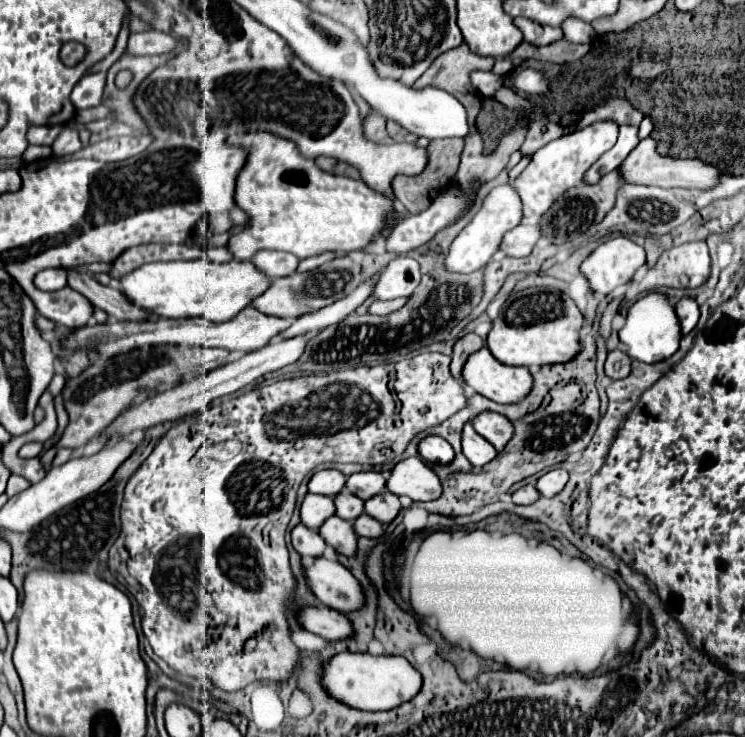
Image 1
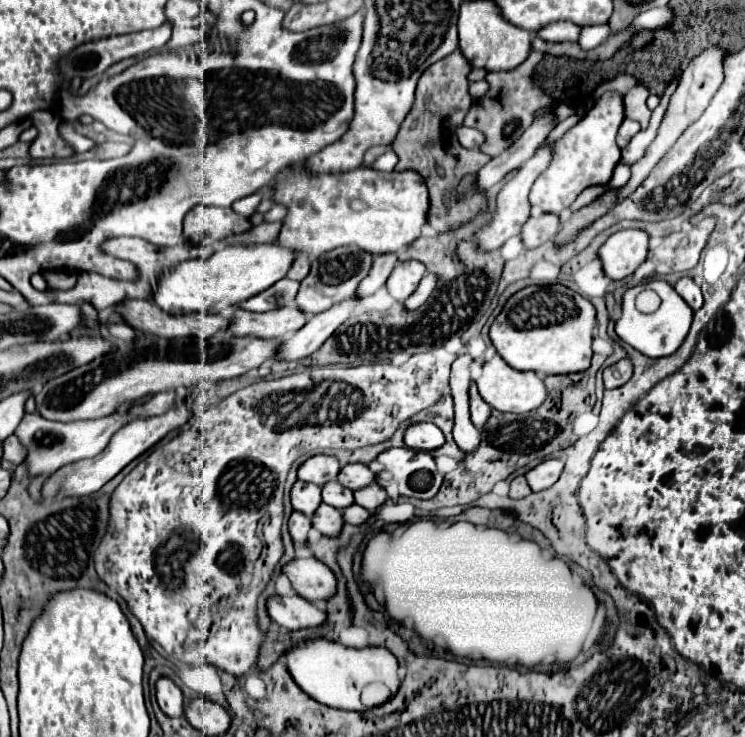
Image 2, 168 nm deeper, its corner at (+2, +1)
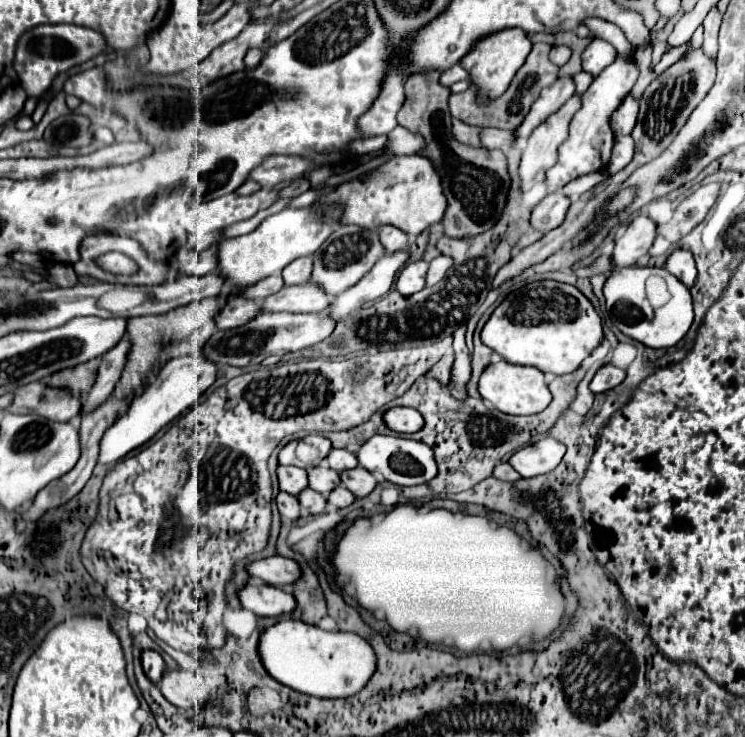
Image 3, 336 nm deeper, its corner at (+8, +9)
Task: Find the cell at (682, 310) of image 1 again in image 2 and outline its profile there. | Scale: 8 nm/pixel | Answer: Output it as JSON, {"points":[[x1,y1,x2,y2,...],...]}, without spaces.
{"points":[[689,277,679,279,677,285,675,285,675,291,683,297,683,301,685,301,689,307,693,307,693,311,701,309,701,305,703,305,703,295,701,295,699,285,697,285,693,279,689,279]]}

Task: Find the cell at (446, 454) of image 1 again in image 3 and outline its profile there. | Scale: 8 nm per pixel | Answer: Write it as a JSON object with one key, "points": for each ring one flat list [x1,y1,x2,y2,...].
{"points":[[391,407,383,413,385,425,395,433,417,433,423,425,423,417,417,409,409,407]]}

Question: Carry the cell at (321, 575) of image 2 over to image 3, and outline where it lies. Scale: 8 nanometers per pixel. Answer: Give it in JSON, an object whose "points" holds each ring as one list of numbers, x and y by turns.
{"points":[[273,555,267,559,257,559,257,561,249,563,247,573,251,577,265,581,267,585,273,585,273,587,291,585,301,575,299,565,293,559,285,559,279,555]]}

